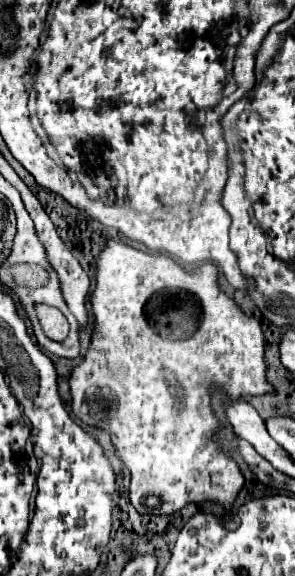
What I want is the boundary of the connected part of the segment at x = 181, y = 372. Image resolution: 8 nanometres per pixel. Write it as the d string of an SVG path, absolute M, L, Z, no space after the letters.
M118 231L118 240L112 239L104 245L104 249L100 251L98 259L96 259L96 289L90 295L90 305L92 305L92 313L94 313L94 331L92 331L92 341L88 347L88 353L84 355L82 363L78 367L74 367L72 375L70 375L70 393L72 393L72 411L74 415L86 423L88 427L100 427L106 433L110 433L110 441L120 457L120 461L124 463L124 467L130 471L130 503L138 509L138 513L148 513L148 505L144 503L148 497L158 497L160 499L160 515L170 515L174 511L180 511L182 507L186 507L188 503L218 503L226 510L226 514L231 514L232 505L240 493L240 489L244 487L244 475L238 467L236 461L232 461L232 457L228 453L224 453L212 439L214 435L222 429L222 425L218 423L218 419L212 413L210 407L210 395L214 391L222 391L230 401L242 397L242 395L266 395L266 393L274 393L274 387L266 381L266 363L264 363L264 335L260 329L258 319L250 319L242 313L242 309L230 299L221 289L221 282L228 283L225 276L218 278L218 273L222 271L215 263L204 263L192 271L186 271L182 264L167 254L154 254L138 250L122 240L122 236Z

